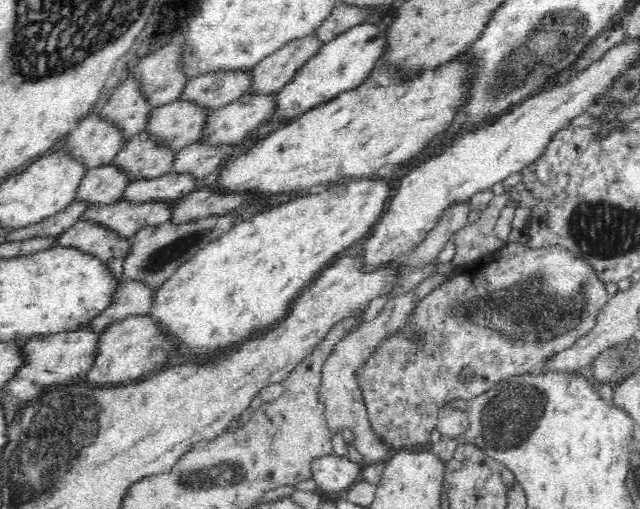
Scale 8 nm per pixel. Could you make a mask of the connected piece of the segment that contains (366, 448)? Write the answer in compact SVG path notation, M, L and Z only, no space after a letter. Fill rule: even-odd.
M441 274L428 276L419 281L415 289L410 290L405 295L397 295L397 297L388 300L376 317L373 317L371 321L363 322L359 327L344 335L341 341L333 345L329 357L324 359L321 367L320 392L325 397L323 404L326 407L325 415L329 429L332 434L337 433L337 431L341 432L345 427L351 429L353 438L355 438L356 451L363 455L364 464L384 460L390 457L392 452L388 449L387 444L379 441L378 437L375 437L369 429L365 408L362 407L361 392L358 391L357 382L355 382L355 369L371 354L373 345L377 345L381 341L381 337L385 337L385 333L391 333L393 329L397 329L397 325L401 325L401 321L405 321L409 309L413 309L419 299L425 297L443 280L444 276Z

